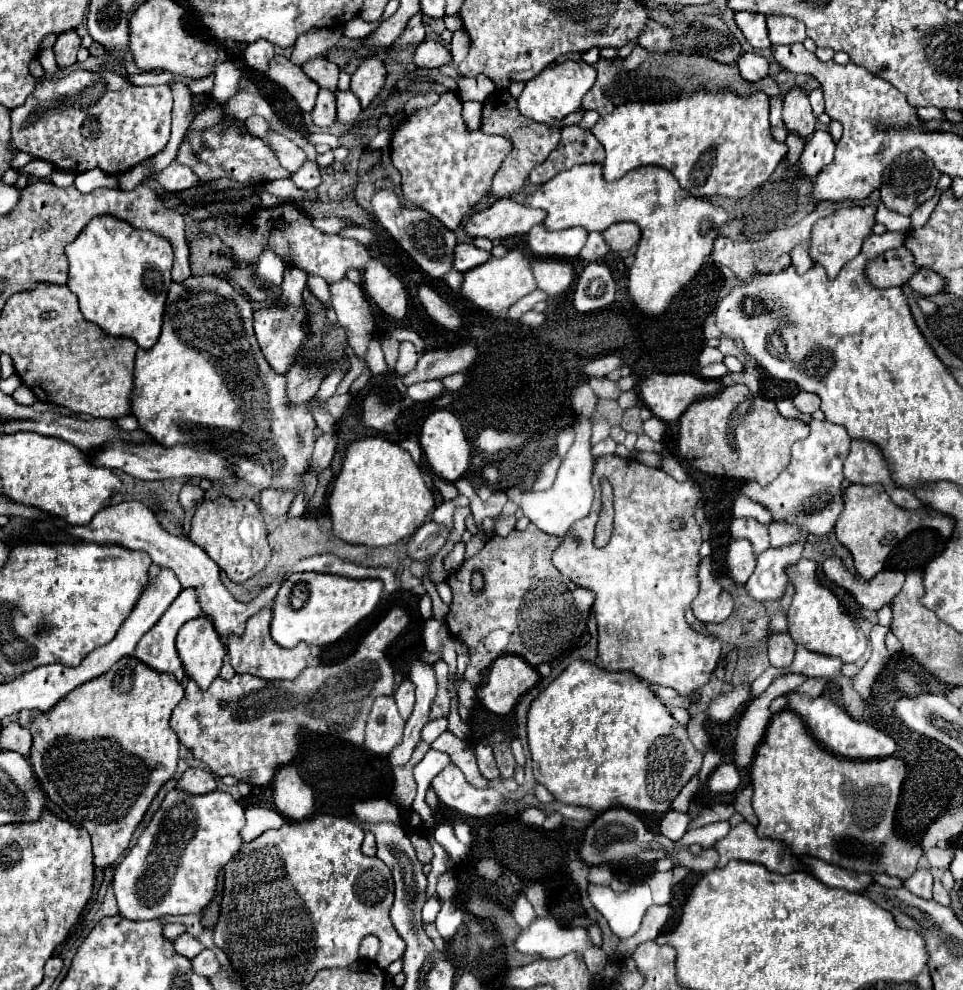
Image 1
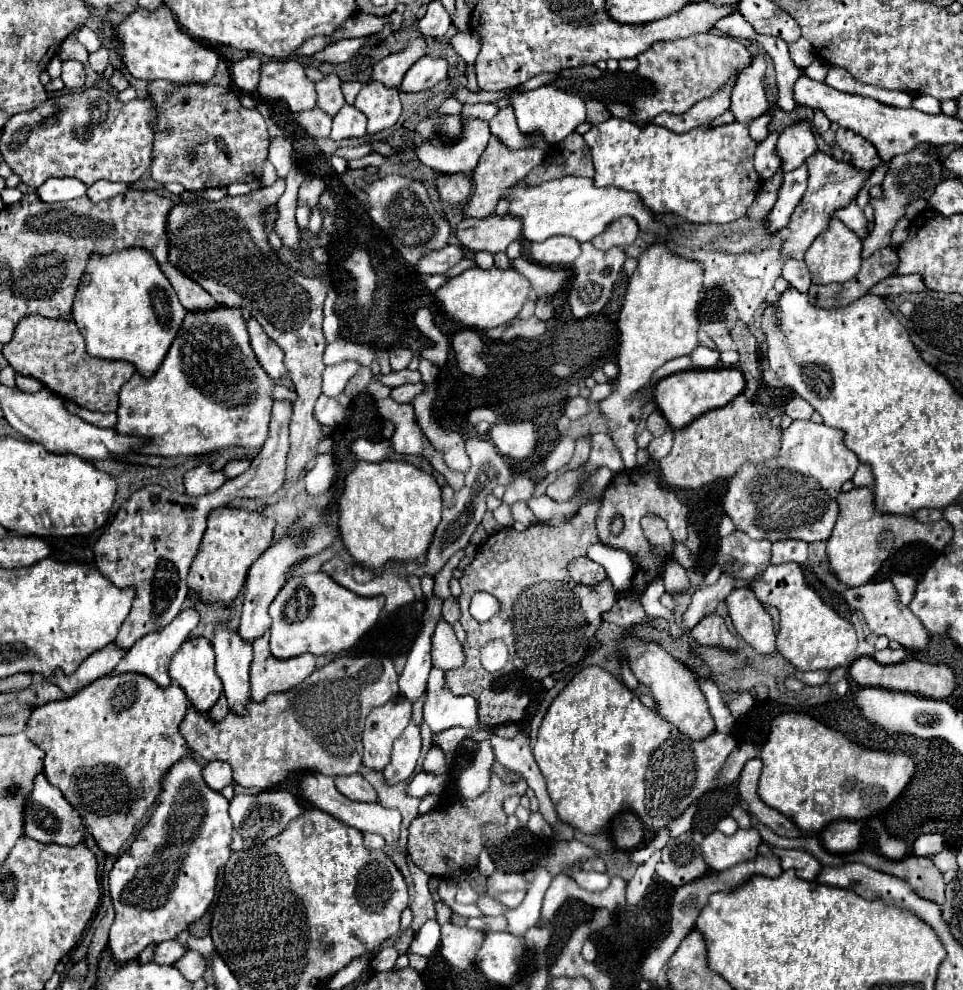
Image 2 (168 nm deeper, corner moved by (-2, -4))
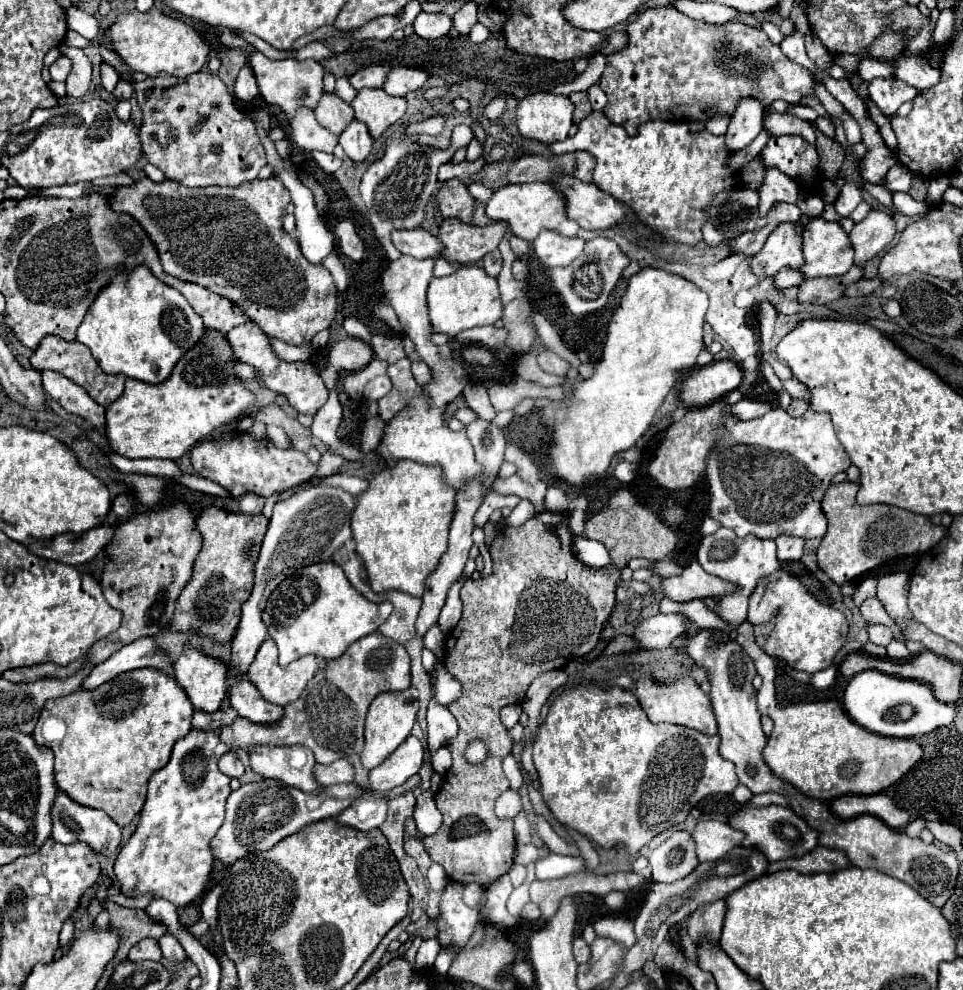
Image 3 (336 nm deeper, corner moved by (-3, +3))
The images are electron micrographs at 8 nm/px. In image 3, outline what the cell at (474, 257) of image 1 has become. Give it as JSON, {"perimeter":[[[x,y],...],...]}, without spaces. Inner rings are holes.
{"perimeter":[[[423,228],[393,230],[391,240],[401,254],[409,254],[413,258],[437,258],[441,248],[441,242]]]}

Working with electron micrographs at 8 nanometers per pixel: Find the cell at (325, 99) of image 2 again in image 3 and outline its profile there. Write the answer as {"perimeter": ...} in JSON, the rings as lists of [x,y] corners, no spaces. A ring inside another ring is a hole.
{"perimeter":[[[323,94],[315,108],[315,118],[321,126],[339,136],[353,122],[353,108],[337,94]]]}

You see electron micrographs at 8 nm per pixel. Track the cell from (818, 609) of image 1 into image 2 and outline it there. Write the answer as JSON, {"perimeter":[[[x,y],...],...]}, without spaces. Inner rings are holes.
{"perimeter":[[[770,565],[762,579],[752,585],[752,591],[762,603],[774,605],[780,611],[778,625],[778,645],[780,655],[786,657],[800,671],[818,671],[818,669],[836,669],[846,665],[856,651],[858,639],[856,629],[850,621],[842,619],[830,605],[826,605],[818,593],[804,581],[800,565]]]}

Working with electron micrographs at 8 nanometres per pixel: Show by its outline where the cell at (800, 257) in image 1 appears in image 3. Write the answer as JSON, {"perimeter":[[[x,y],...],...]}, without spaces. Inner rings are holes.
{"perimeter":[[[781,270],[781,274],[777,274],[777,278],[773,278],[773,286],[775,290],[787,290],[793,286],[801,284],[801,270]]]}

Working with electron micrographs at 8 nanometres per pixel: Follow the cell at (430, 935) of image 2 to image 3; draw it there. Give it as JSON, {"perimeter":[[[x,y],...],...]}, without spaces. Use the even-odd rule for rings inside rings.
{"perimeter":[[[433,938],[433,940],[423,940],[423,944],[421,944],[419,952],[417,952],[417,960],[415,960],[413,972],[415,972],[415,974],[419,974],[421,970],[425,970],[425,968],[433,966],[433,962],[435,962],[437,954],[439,954],[437,938]]]}

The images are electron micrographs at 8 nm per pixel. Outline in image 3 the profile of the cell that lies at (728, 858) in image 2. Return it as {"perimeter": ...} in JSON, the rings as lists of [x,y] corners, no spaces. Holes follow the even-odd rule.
{"perimeter":[[[701,820],[693,830],[693,840],[697,846],[699,862],[719,860],[731,848],[735,848],[745,834],[739,834],[729,824],[717,820]]]}

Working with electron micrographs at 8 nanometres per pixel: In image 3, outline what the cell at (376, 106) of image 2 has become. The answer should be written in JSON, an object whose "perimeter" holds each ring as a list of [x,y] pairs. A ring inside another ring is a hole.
{"perimeter":[[[365,88],[357,92],[355,100],[351,102],[355,120],[365,122],[373,138],[381,138],[383,132],[405,114],[405,106],[405,98],[393,98],[381,88]]]}

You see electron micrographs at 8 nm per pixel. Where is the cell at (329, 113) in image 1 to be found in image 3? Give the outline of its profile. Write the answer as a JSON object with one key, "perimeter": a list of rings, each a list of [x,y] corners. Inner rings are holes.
{"perimeter":[[[297,110],[291,120],[291,134],[295,144],[307,152],[333,152],[333,148],[337,146],[337,138],[333,138],[333,134],[329,134],[329,130],[325,130],[315,120],[315,114],[311,110]]]}

